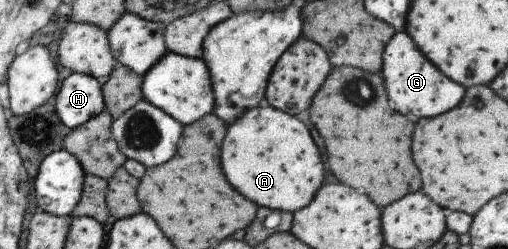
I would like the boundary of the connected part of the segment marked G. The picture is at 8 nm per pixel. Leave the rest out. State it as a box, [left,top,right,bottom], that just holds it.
[381,32,463,118]

